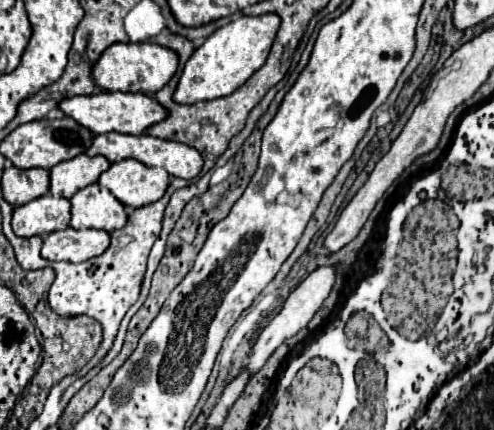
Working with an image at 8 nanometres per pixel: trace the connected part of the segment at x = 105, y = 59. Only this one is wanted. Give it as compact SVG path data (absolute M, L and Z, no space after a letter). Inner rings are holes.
M114 43L94 65L94 83L106 91L142 91L146 95L158 93L176 73L178 53L156 43Z

